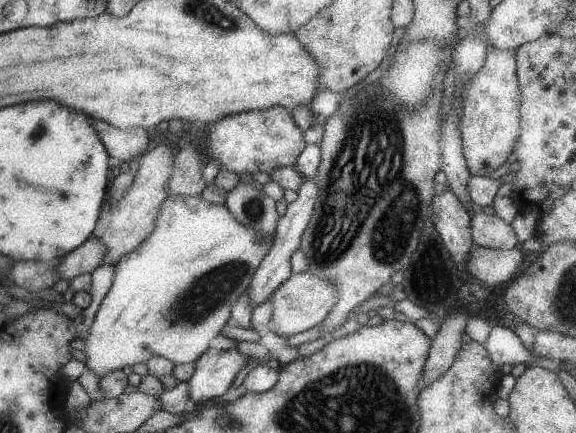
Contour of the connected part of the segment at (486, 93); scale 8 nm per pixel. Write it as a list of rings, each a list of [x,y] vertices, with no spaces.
[[[487,46],[485,64],[462,87],[461,143],[463,155],[471,175],[489,176],[509,159],[513,146],[521,136],[521,90],[517,76],[515,50],[494,49]]]

